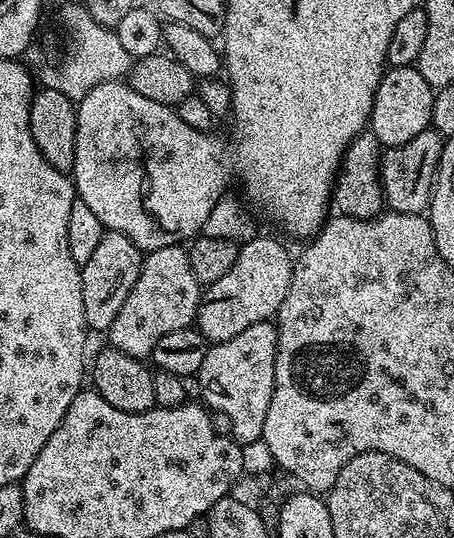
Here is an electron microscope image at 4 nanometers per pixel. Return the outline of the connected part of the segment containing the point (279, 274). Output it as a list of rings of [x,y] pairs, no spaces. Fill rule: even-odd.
[[[249,239],[239,246],[236,265],[232,265],[220,281],[209,284],[203,290],[196,329],[207,341],[215,344],[228,341],[228,337],[236,337],[236,333],[244,333],[244,329],[252,325],[273,320],[280,305],[284,305],[284,297],[288,297],[293,272],[294,259],[280,240]]]

